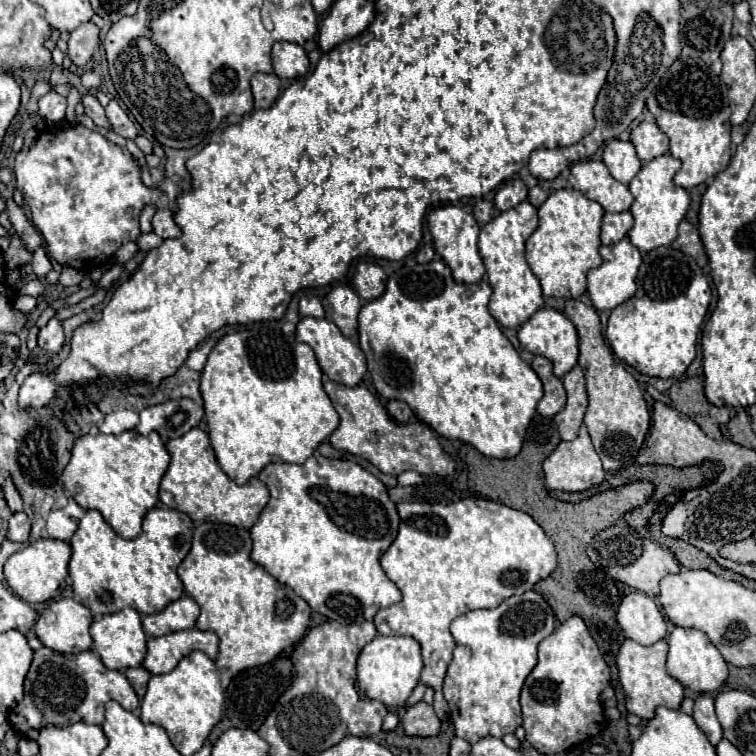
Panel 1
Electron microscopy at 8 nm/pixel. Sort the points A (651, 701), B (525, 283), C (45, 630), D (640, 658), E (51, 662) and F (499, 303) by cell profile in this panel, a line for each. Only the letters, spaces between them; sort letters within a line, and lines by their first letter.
A D
B F
C
E

